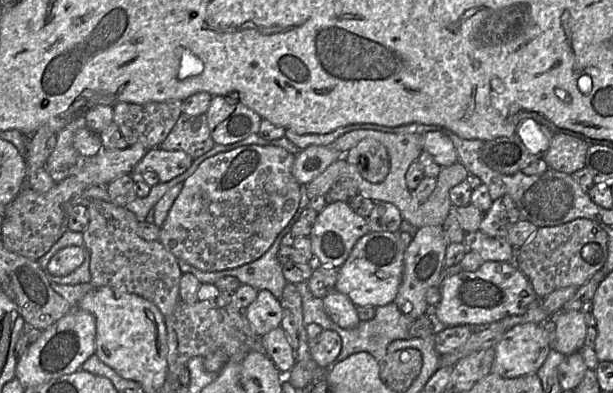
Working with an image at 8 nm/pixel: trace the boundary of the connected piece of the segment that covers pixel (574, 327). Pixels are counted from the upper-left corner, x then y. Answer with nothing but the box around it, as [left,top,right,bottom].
[555,310,586,355]

